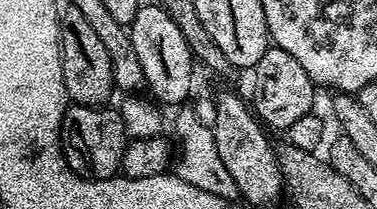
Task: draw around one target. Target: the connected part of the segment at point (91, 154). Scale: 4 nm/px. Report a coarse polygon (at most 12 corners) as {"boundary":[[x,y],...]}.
{"boundary":[[70,104],[71,171],[118,176],[130,135],[116,108]]}

